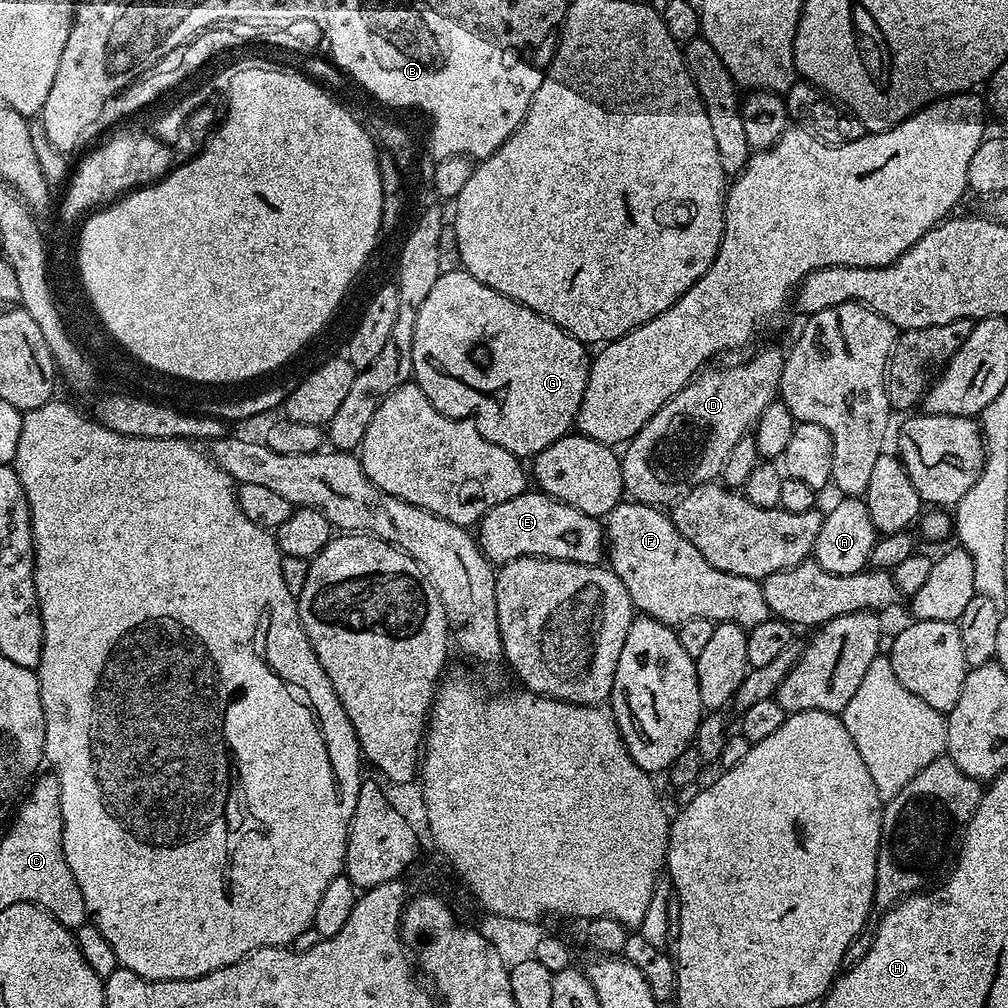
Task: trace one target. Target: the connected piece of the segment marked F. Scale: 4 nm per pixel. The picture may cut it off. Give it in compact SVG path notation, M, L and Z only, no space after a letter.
M621 502L616 505L613 512L609 512L606 517L606 556L610 561L610 567L612 572L622 582L622 586L626 586L626 590L630 594L632 599L632 607L637 613L650 616L654 620L660 620L662 623L669 626L679 626L682 622L686 622L692 616L698 618L706 618L713 622L723 622L725 624L737 624L739 628L745 630L758 626L758 622L769 619L770 613L766 606L766 598L764 597L763 587L757 581L750 578L742 578L741 576L735 576L734 574L726 574L722 570L718 570L714 566L710 566L710 562L706 562L706 558L702 558L700 551L692 545L686 537L681 534L674 525L672 525L671 519L667 515L664 516L659 507L650 504L637 504L635 502Z

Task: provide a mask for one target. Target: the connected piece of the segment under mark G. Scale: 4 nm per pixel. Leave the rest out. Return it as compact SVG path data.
M463 270L445 271L431 287L430 294L427 294L426 300L422 302L422 306L417 312L417 322L413 332L411 375L414 377L414 383L426 394L428 401L442 415L450 417L451 420L471 420L472 425L478 430L478 434L482 434L482 438L486 438L486 442L494 442L498 446L502 446L502 450L510 450L510 454L515 456L532 458L536 453L546 450L546 446L550 446L554 441L569 435L570 429L576 423L576 415L582 406L582 398L588 381L590 356L589 353L584 352L587 352L585 345L563 332L554 322L538 315L534 310L498 294L490 286L478 282L478 278L474 278L468 272Z

